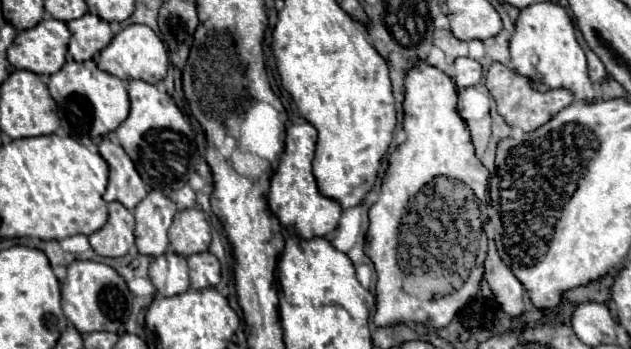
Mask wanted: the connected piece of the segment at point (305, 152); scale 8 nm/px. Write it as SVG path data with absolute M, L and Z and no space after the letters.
M310 122L302 124L292 124L286 130L286 148L280 158L278 170L272 176L270 182L270 194L268 194L268 204L270 210L278 216L282 226L290 228L294 234L300 238L314 238L314 236L330 236L340 220L342 206L320 194L316 178L312 174L312 160L314 160L314 150L316 150L316 128Z

